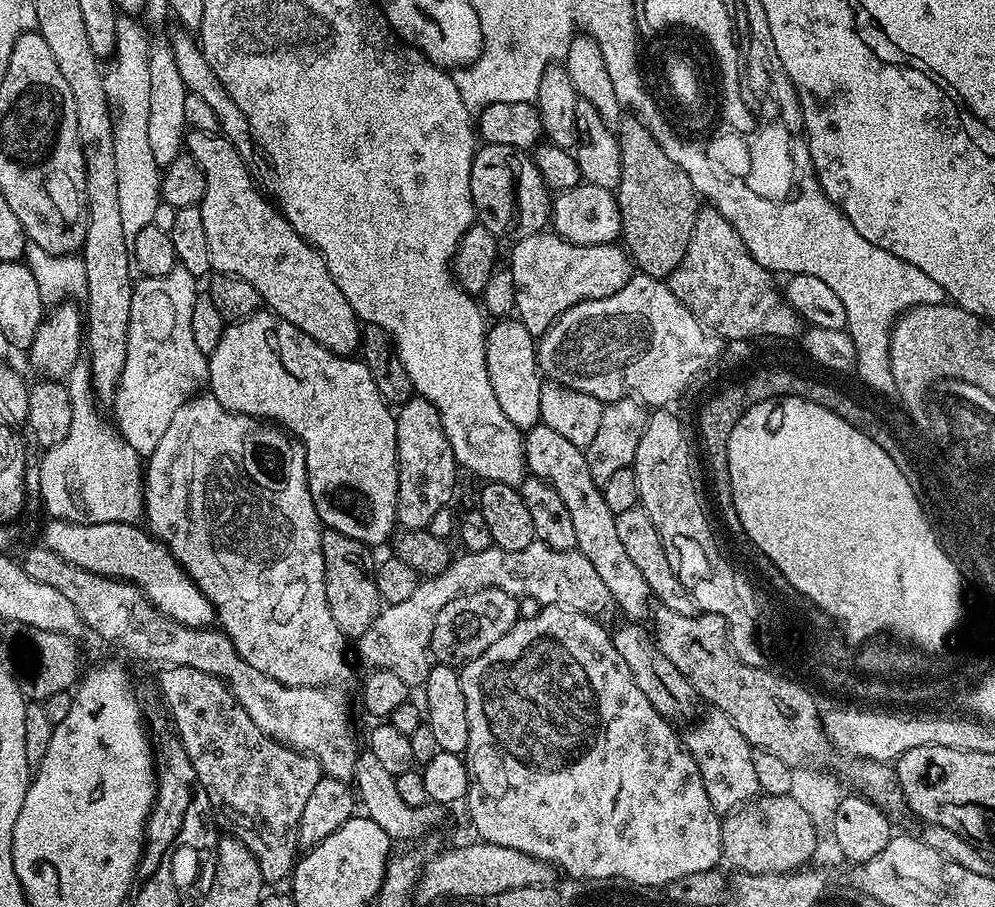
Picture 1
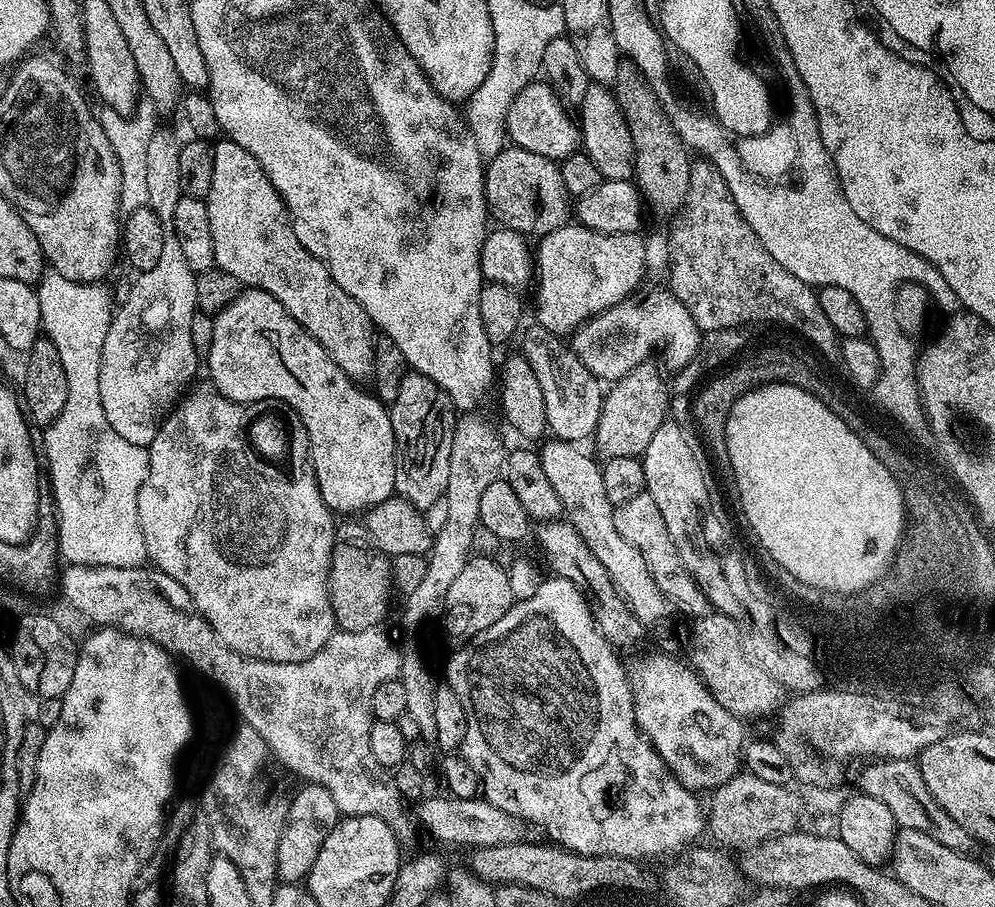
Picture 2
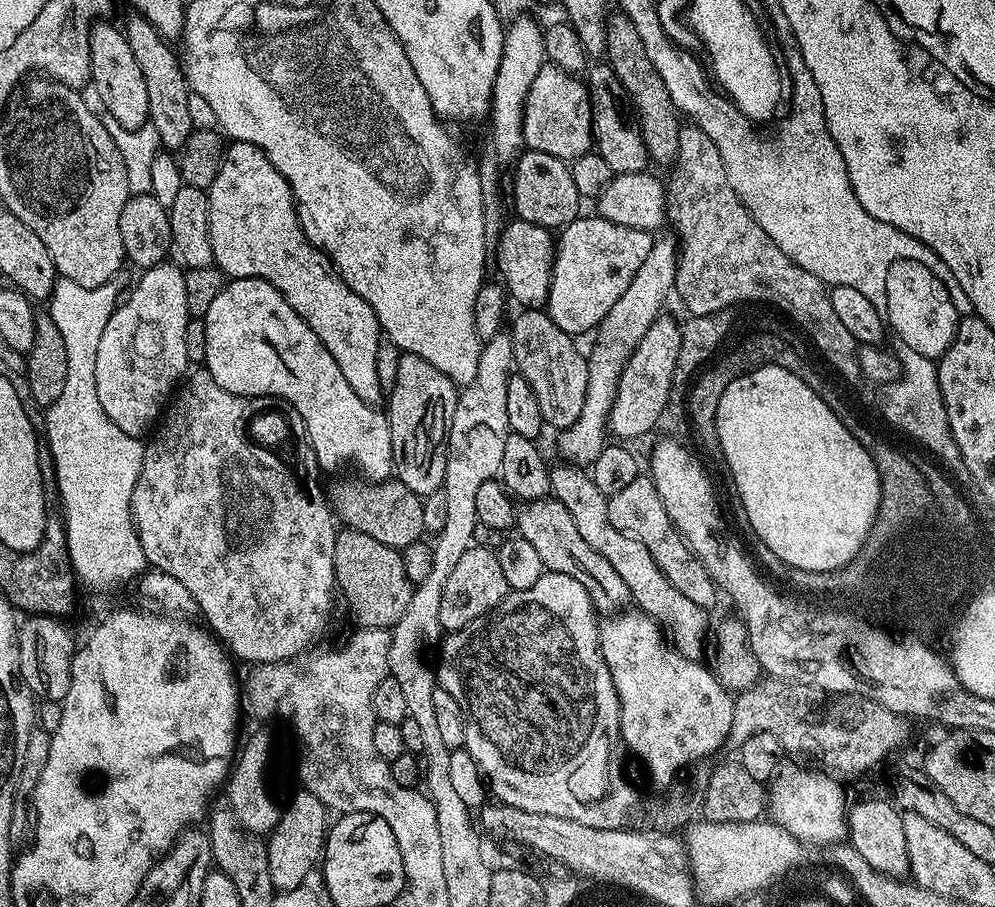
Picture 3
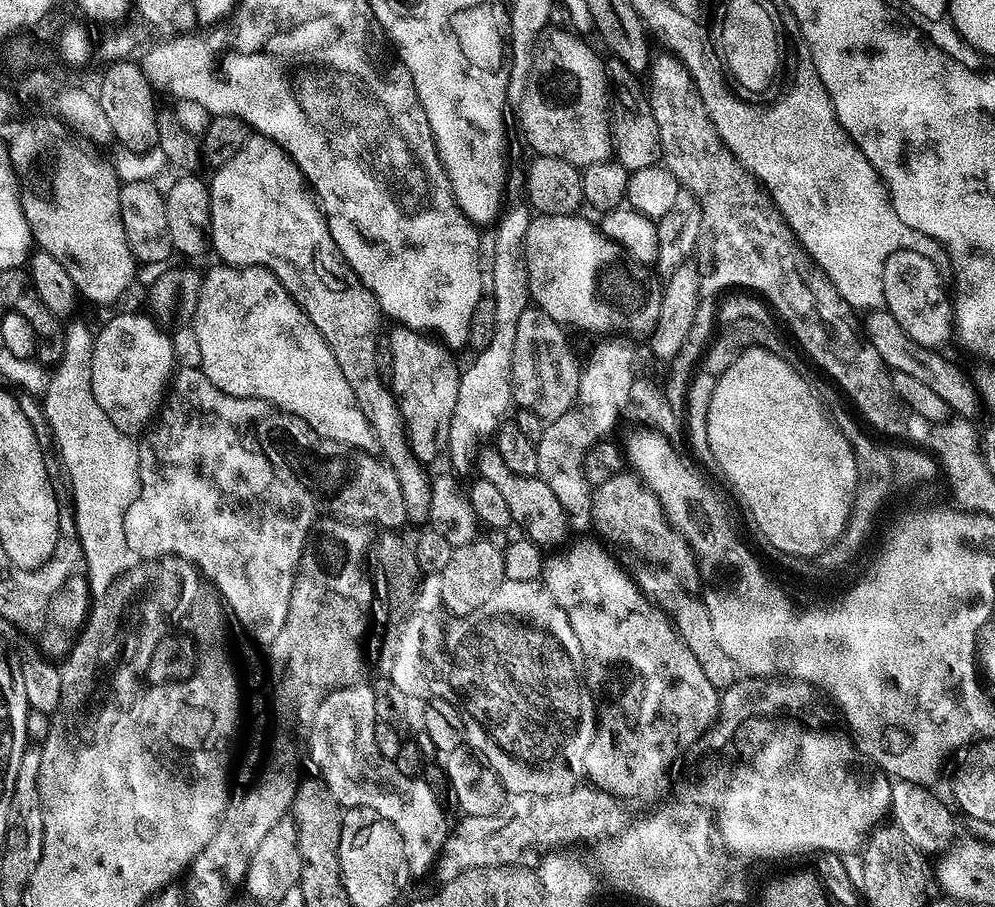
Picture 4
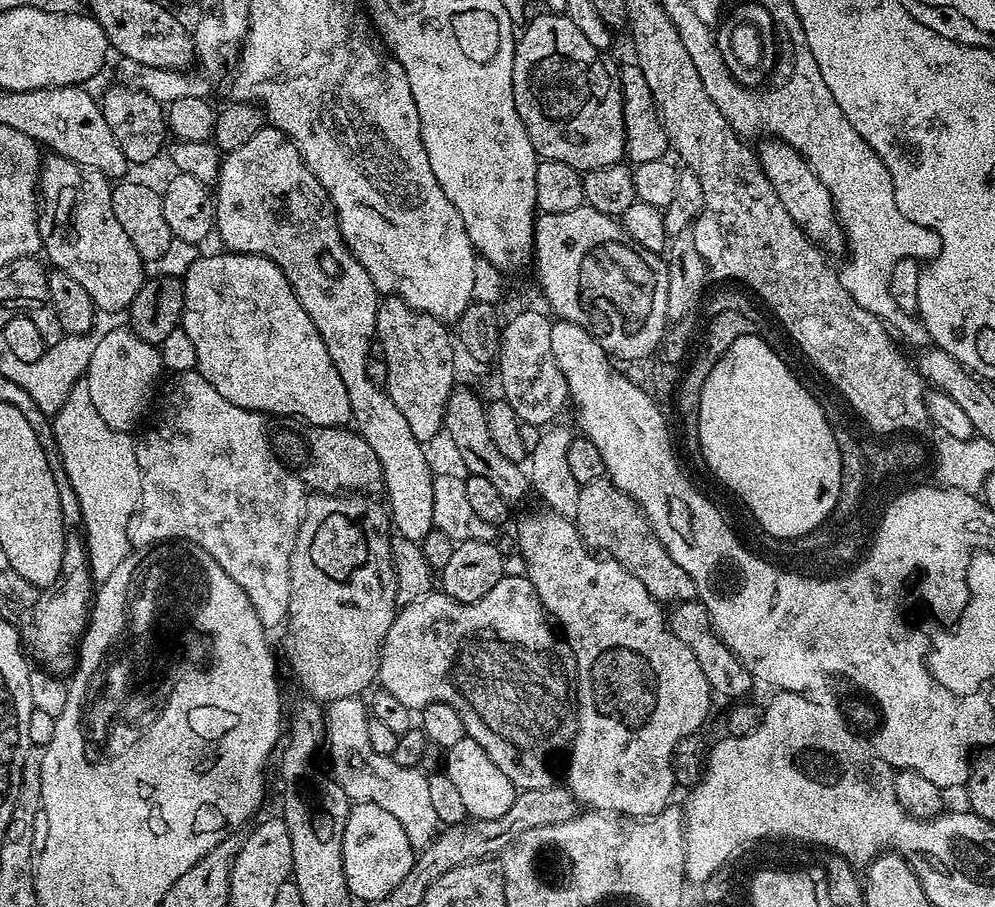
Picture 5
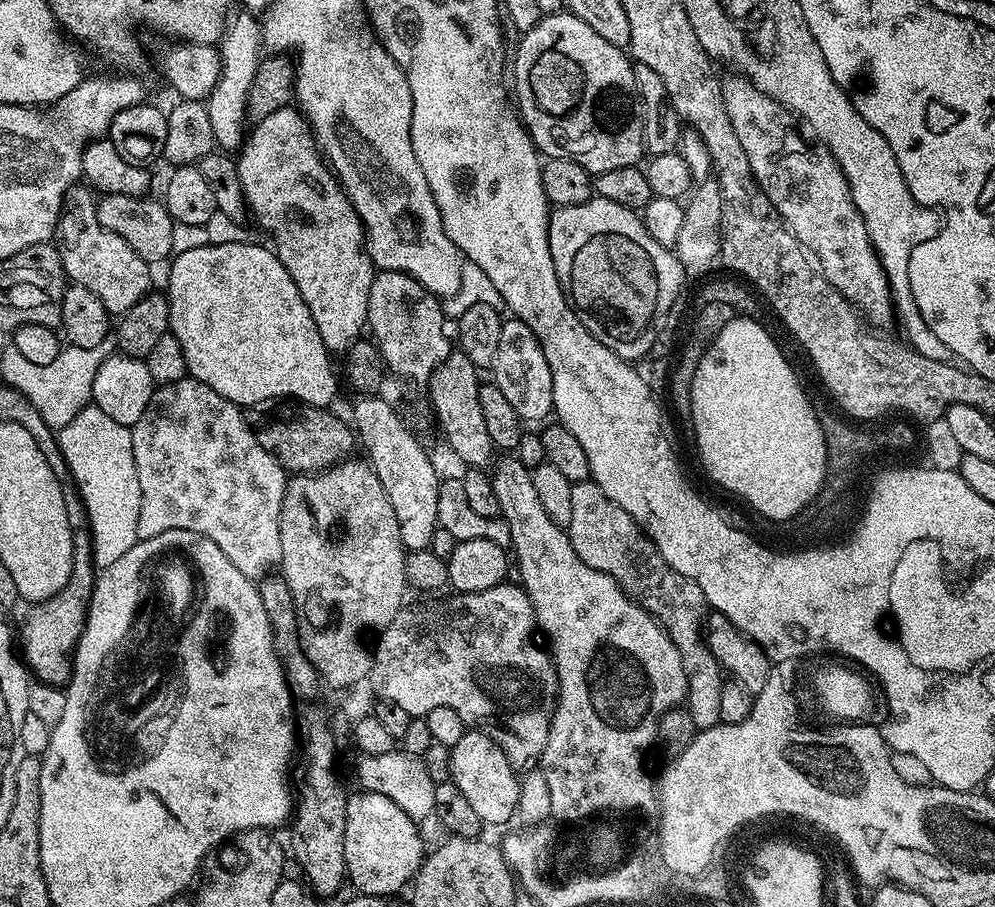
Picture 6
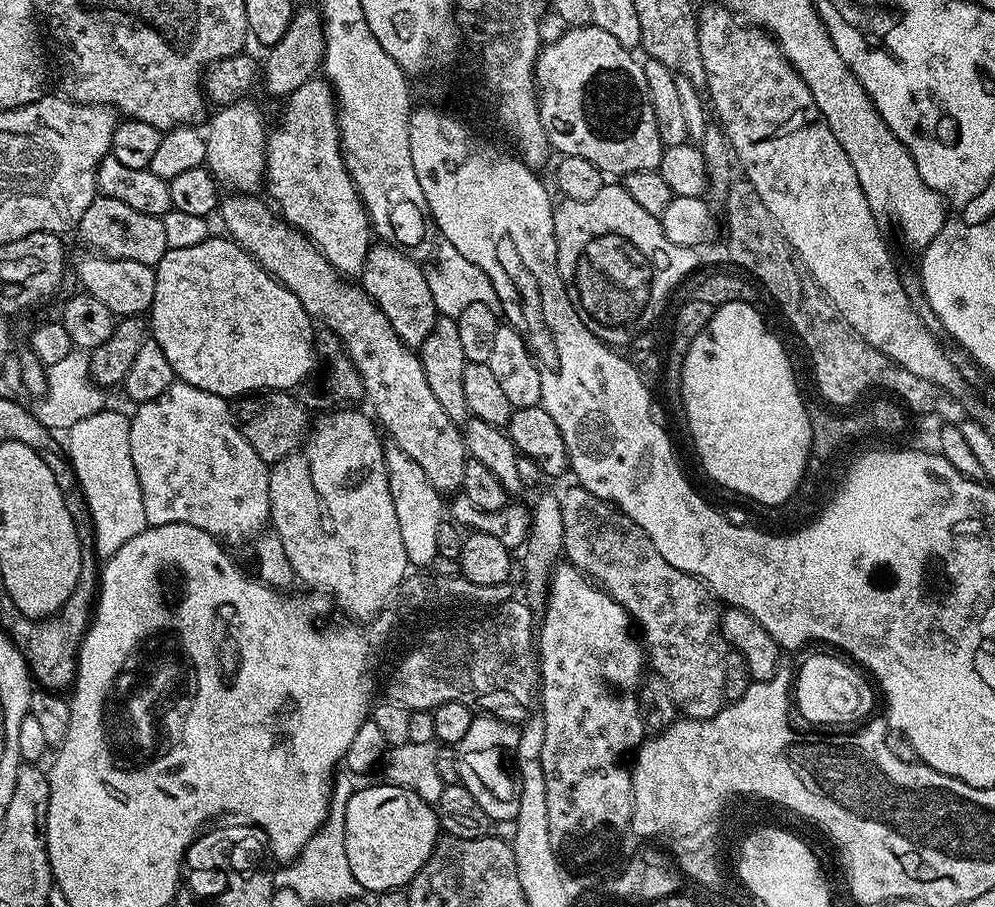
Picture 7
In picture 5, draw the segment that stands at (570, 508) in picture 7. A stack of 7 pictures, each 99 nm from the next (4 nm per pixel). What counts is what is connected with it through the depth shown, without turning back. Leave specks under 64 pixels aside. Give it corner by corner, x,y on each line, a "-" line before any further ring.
605,478
580,485
574,523
585,546
618,562
630,574
634,574
634,578
638,578
638,582
642,582
642,586
646,586
648,593
661,605
675,606
681,600
697,599
694,578
690,578
690,574
686,574
686,570
682,570
682,566
670,558
662,542
658,542
640,505
618,490
618,486
614,486
611,480

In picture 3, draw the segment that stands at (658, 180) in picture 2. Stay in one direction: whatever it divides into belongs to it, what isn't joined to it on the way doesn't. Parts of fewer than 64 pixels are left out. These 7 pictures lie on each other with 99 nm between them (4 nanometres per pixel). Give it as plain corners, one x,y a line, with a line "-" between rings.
612,14
608,18
608,29
606,30
606,63
618,74
618,82
622,82
624,94
628,97
631,111
635,113
634,119
640,125
640,133
646,142
648,159
653,165
668,164
675,165
678,154
678,138
682,127
681,117
678,115
674,102
670,98
670,90
666,90
666,82
658,78
658,70
654,70
654,62
650,62
650,54
646,54
646,46
640,37
640,30
629,16
623,14

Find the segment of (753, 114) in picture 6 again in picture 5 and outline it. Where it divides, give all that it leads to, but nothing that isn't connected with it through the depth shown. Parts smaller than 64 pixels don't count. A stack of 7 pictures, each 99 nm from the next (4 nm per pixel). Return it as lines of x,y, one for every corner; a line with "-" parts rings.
772,138
764,149
759,149
758,159
770,186
782,198
782,206
786,206
786,214
800,229
808,235
809,240
825,249
836,248
845,243
843,231
839,220
836,218
836,208
832,205
830,190
814,174
807,160
795,152
791,146
779,138

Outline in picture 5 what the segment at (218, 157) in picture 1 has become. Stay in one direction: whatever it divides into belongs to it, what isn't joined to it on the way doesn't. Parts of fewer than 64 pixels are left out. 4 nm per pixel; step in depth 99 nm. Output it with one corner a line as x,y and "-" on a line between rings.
265,126
258,130
258,134
254,134
254,138
250,138
250,142
245,142
243,146
238,146
238,150
227,153
221,159
220,177
216,179
214,185
214,199
216,201
215,231
218,233
218,236
220,232
220,240
224,243
221,245
229,252
245,252
246,254
265,256
273,260
282,270
282,274
286,274
286,278
290,282
290,286
294,290
298,302
302,302
306,314
310,314
310,318
314,322
318,334
322,334
322,342
326,342
326,350
330,350
330,362
334,362
338,374
342,377
342,383
346,385
346,394
350,398
350,410
352,411
351,423
354,425
355,431
359,432
362,438
366,438
366,442
370,442
374,454
378,454
378,462
382,462
382,470
384,471
383,491
385,493
388,492
386,504
390,509
390,524
394,529
395,535
417,542
424,540
426,534
430,534
432,529
435,528
433,513
434,469
432,470
431,466
428,465
428,456
424,453
425,445
418,438
414,438
414,433
410,431
410,426
406,423
406,417
398,411
398,406
394,406
394,402
389,398
387,391
381,385
374,383
368,373
368,357
373,355
374,341
376,340
376,305
378,303
378,293
374,282
370,278
370,274
358,262
358,258
354,258
354,254
344,244
344,239
340,233
340,223
336,221
336,211
332,205
332,199
328,197
328,191
322,186
322,182
318,182
318,178
314,178
314,174
308,169
306,162
302,158
302,154
296,148
295,142
282,130

